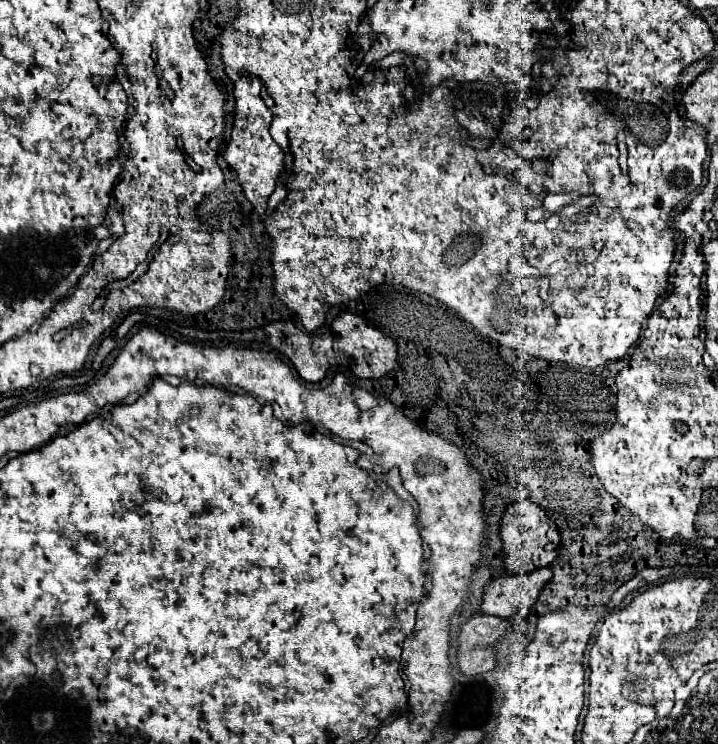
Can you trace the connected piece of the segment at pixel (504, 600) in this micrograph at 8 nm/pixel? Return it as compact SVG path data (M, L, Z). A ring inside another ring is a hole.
M536 569L534 573L524 575L504 575L500 579L490 581L490 585L484 591L482 601L482 613L496 615L496 617L512 617L514 613L520 613L524 609L532 609L532 605L538 601L538 595L542 589L550 583L552 569Z

